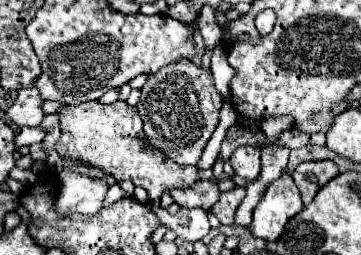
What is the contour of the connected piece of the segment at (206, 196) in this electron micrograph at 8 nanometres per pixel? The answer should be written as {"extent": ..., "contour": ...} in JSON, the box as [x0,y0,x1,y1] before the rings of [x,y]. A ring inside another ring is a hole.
{"extent":[170,179,220,211],"contour":[[[200,179],[192,187],[172,189],[170,197],[180,207],[202,207],[202,209],[208,211],[212,207],[212,203],[216,203],[216,199],[220,197],[220,189],[218,189],[216,181]]]}

